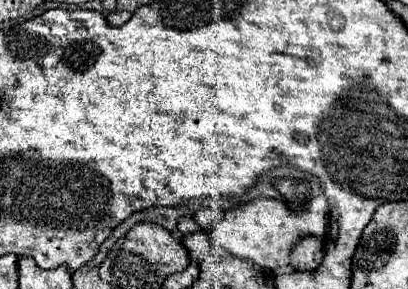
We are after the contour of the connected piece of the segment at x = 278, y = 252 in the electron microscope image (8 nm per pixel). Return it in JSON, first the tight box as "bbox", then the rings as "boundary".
{"bbox":[210,195,328,271],"boundary":[[[318,195],[310,201],[310,205],[294,215],[284,207],[282,201],[278,199],[268,199],[268,197],[258,197],[252,199],[240,207],[228,209],[214,225],[210,231],[210,239],[218,245],[222,245],[226,251],[230,251],[236,257],[250,259],[260,267],[266,267],[270,271],[276,271],[282,265],[290,263],[290,251],[292,245],[298,241],[300,235],[312,233],[322,237],[326,233],[328,225],[328,201],[324,195]]]}

